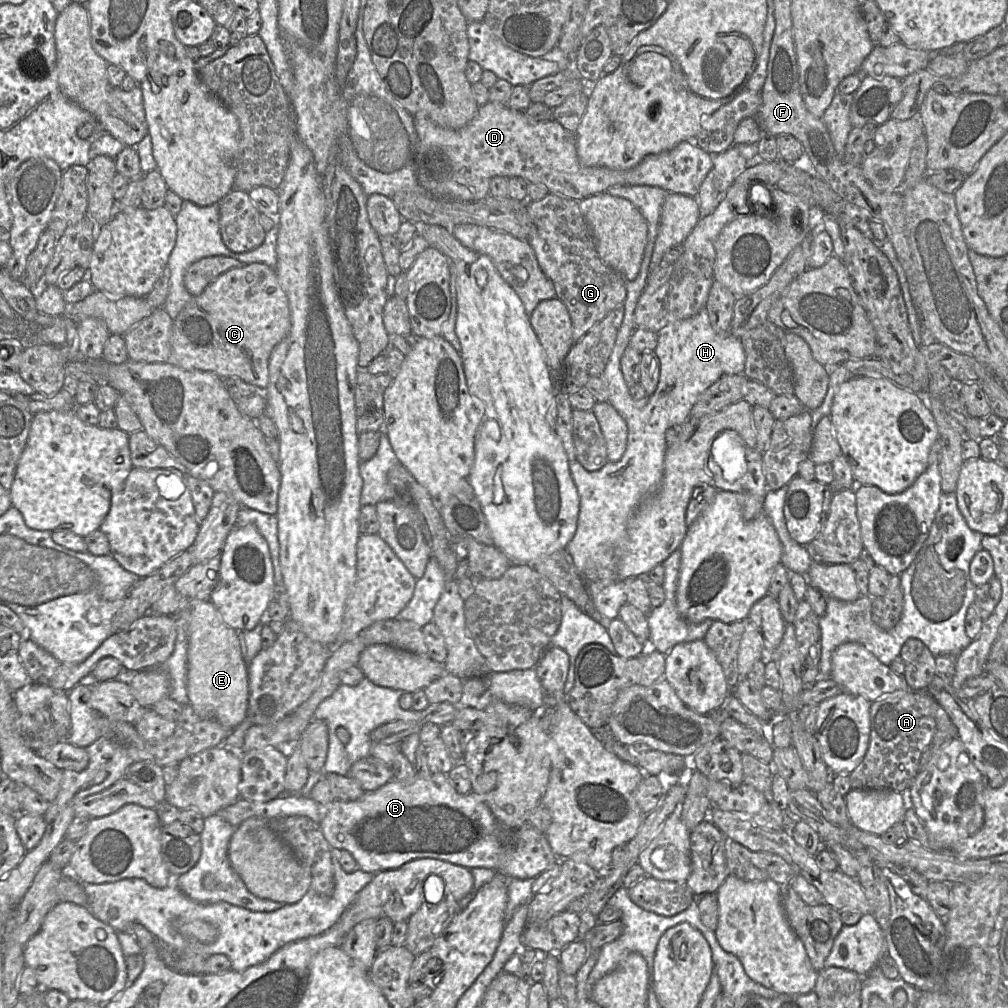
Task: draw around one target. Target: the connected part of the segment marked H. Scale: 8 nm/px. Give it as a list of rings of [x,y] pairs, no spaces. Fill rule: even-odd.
[[[623,185],[611,186],[604,193],[629,200],[640,211],[648,227],[647,243],[639,273],[634,280],[625,281],[626,298],[623,306],[623,320],[617,332],[612,352],[601,375],[608,389],[608,402],[626,422],[628,430],[627,445],[619,461],[607,462],[598,471],[586,471],[576,459],[569,462],[569,471],[579,496],[579,514],[575,534],[565,549],[571,554],[574,564],[585,582],[586,589],[597,611],[604,618],[612,620],[619,617],[621,606],[627,602],[627,582],[625,580],[618,580],[613,571],[615,549],[624,537],[627,523],[637,506],[646,496],[656,492],[662,482],[664,475],[664,458],[668,448],[666,443],[667,429],[684,424],[688,420],[690,411],[699,396],[722,376],[743,374],[746,353],[740,338],[732,335],[730,332],[717,333],[714,331],[709,322],[707,310],[703,308],[694,316],[668,324],[657,333],[658,342],[654,350],[660,362],[660,377],[657,388],[652,395],[642,400],[635,401],[632,399],[628,385],[620,369],[620,359],[635,329],[634,312],[639,297],[646,285],[649,265],[658,233],[662,206],[669,192],[659,187],[647,185]]]

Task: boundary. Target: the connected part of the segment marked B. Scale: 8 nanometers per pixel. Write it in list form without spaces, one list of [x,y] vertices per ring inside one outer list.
[[[435,773],[430,777],[417,775],[410,785],[404,785],[394,777],[374,791],[365,791],[355,801],[335,800],[323,809],[319,825],[332,849],[348,851],[359,869],[372,874],[400,868],[416,859],[432,858],[468,869],[493,869],[510,878],[534,879],[560,860],[552,851],[546,834],[535,829],[529,822],[518,828],[501,824],[480,795],[473,791],[459,794],[448,774],[443,773]]]

